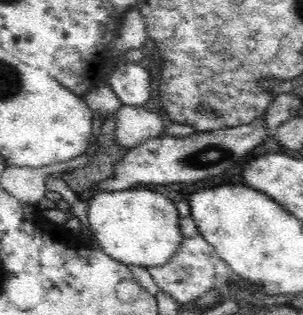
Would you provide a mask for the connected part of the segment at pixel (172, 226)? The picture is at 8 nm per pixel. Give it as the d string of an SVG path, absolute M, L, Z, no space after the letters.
M141 188L95 193L88 202L88 221L101 250L120 264L143 268L169 264L183 236L176 204L159 192Z

